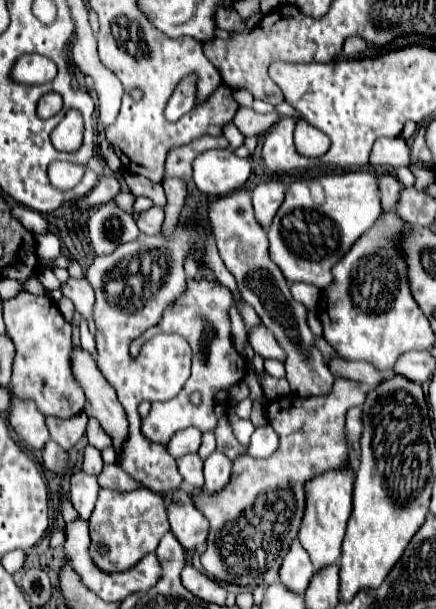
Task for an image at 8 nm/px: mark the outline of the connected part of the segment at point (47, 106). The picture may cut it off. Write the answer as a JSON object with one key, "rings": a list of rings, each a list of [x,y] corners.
{"rings":[[[56,92],[45,94],[38,102],[37,114],[42,119],[48,119],[57,114],[63,106],[62,97]]]}

